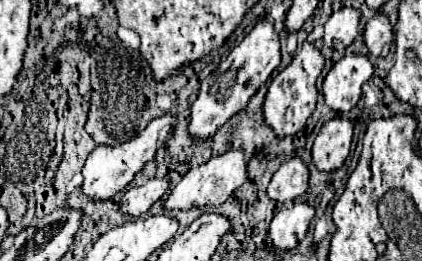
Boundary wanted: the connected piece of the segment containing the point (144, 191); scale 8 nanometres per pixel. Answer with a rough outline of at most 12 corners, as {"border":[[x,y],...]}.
{"border":[[164,178],[132,186],[120,200],[124,216],[138,218],[168,190]]}

